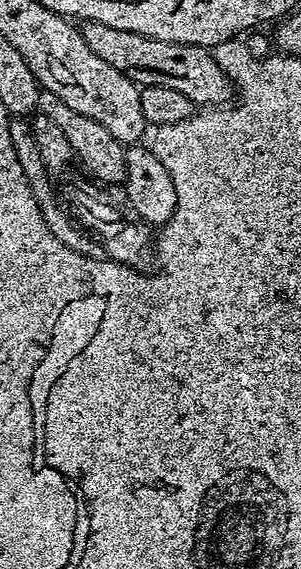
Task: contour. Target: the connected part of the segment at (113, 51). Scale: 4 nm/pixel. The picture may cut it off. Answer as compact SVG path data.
M82 20L79 28L83 43L87 43L87 47L91 47L99 59L115 67L115 71L127 75L127 79L139 87L158 85L171 87L171 91L183 91L183 95L187 95L187 99L191 99L197 107L221 107L234 96L234 85L204 45L167 43L135 31L119 31L119 27L107 27L107 23L98 21Z

